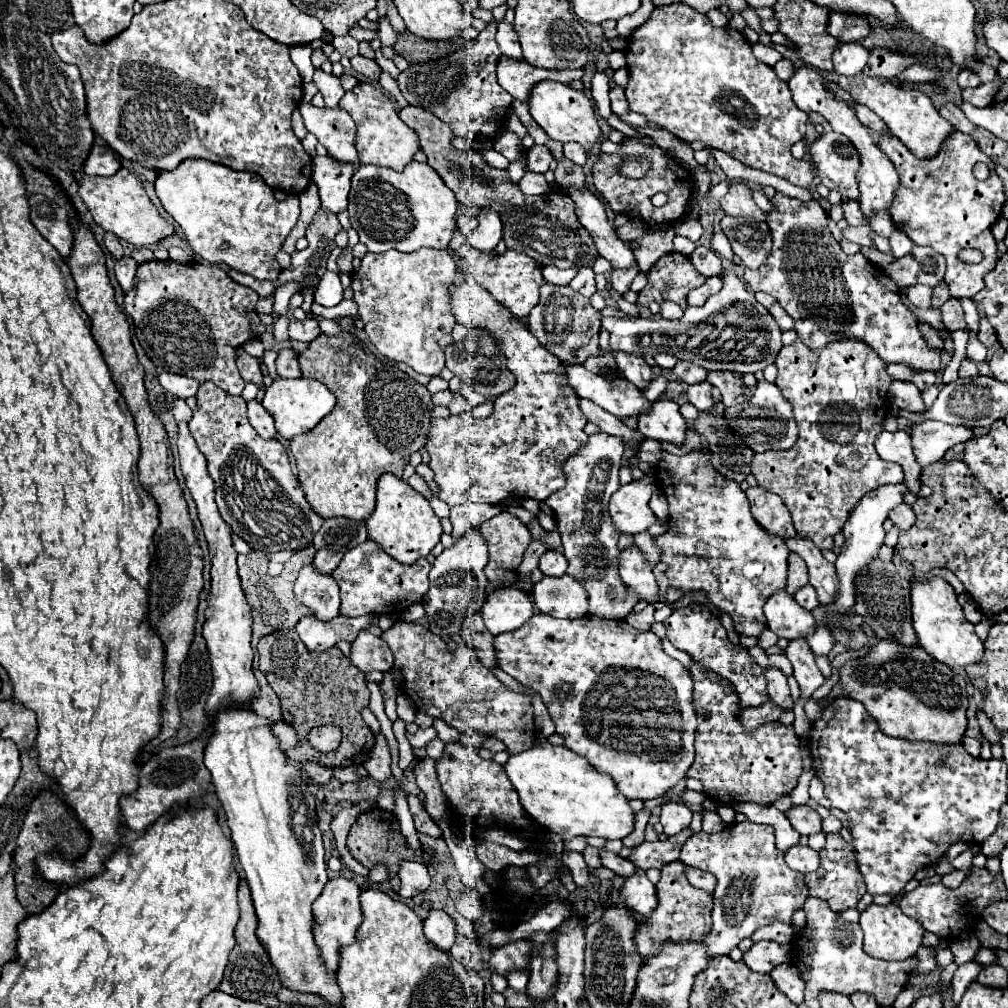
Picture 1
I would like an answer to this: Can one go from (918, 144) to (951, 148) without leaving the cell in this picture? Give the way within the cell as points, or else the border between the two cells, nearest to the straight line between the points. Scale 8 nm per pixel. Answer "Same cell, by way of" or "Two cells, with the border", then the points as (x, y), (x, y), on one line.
Two cells, with the border (888, 131), (898, 137), (899, 142), (902, 142), (915, 156), (929, 159), (938, 154), (946, 137), (951, 136), (955, 130)

